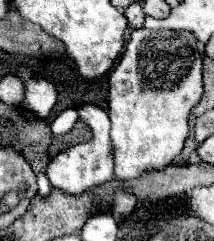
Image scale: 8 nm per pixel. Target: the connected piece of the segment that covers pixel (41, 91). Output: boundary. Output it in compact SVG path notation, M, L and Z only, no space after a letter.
M20 67L16 71L16 75L26 83L26 97L24 97L24 107L32 113L36 113L38 117L46 119L56 103L56 87L46 81L46 79L38 79L32 77L32 73L24 67Z

